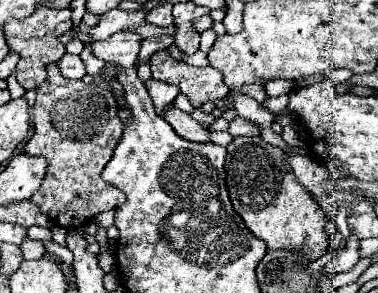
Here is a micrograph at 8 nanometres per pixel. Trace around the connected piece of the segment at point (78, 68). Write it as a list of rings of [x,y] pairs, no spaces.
[[[65,53],[59,61],[59,67],[61,67],[61,73],[67,77],[67,79],[83,79],[85,75],[85,67],[79,59],[79,55],[71,55],[71,53]]]

